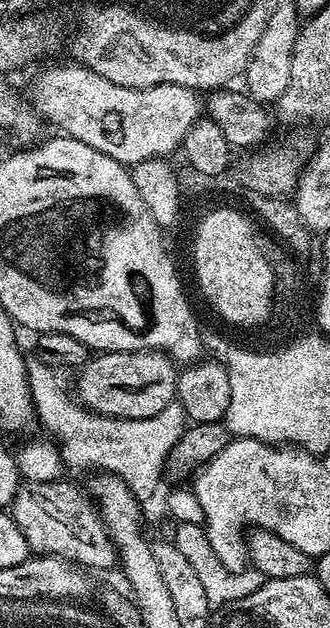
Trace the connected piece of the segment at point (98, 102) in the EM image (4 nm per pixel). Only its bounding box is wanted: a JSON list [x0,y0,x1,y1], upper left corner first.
[29,64,201,168]

